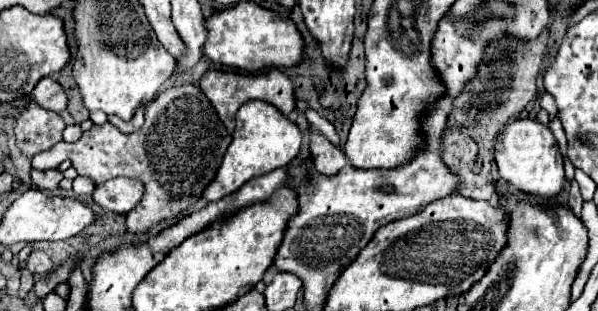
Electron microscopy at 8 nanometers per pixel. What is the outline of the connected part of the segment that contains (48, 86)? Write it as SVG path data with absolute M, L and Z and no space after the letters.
M45 77L37 83L37 87L31 93L31 99L43 105L43 109L51 109L55 113L61 113L67 107L67 97L65 97L63 87L51 77Z

